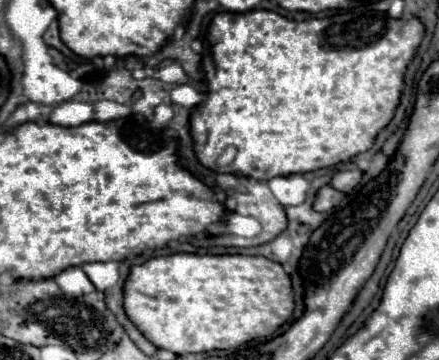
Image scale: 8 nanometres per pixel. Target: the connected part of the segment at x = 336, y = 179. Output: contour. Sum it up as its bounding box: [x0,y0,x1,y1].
[329,170,361,194]

